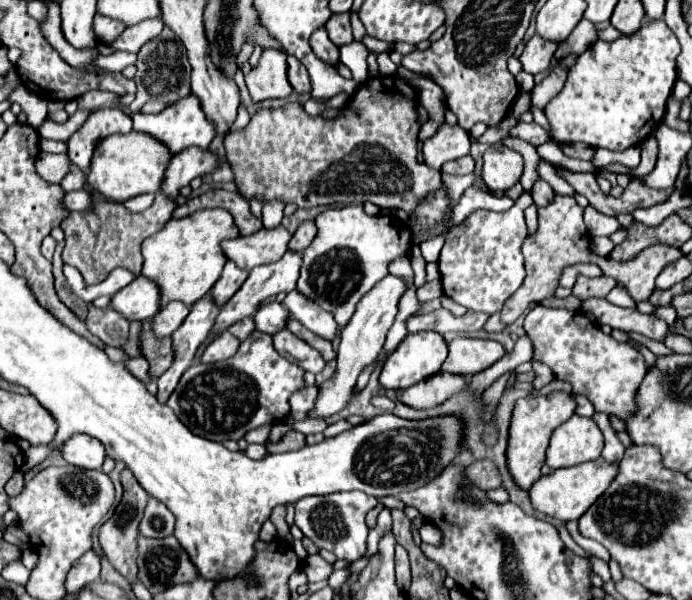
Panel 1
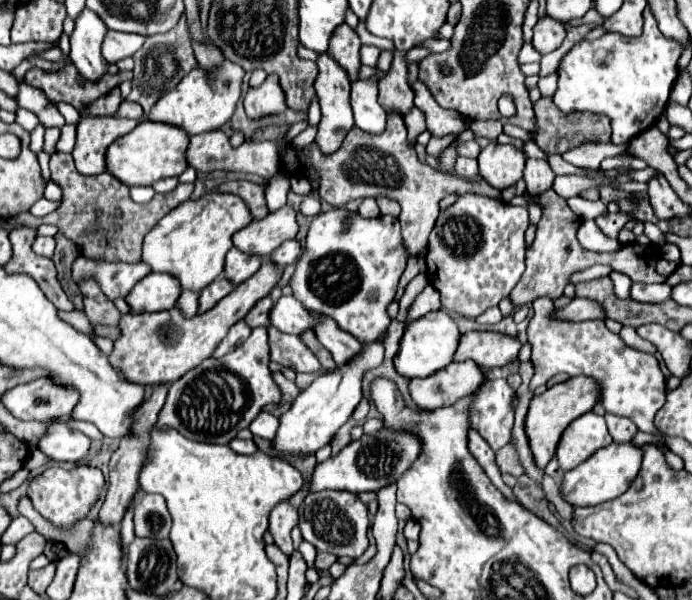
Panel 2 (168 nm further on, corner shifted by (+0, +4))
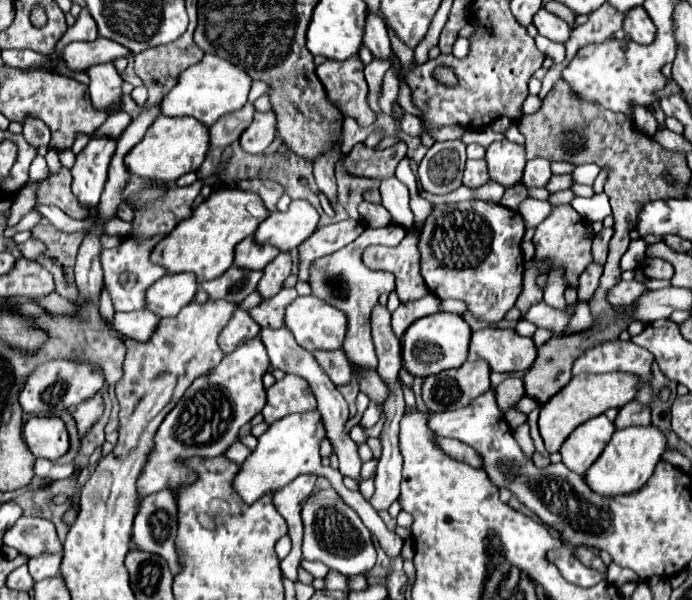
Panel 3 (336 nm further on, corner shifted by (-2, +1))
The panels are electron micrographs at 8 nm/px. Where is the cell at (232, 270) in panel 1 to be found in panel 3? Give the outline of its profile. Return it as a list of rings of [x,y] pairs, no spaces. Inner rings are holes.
[[[248,237],[236,245],[234,253],[234,265],[248,271],[262,271],[280,251],[276,247],[264,247],[254,241],[254,237]]]

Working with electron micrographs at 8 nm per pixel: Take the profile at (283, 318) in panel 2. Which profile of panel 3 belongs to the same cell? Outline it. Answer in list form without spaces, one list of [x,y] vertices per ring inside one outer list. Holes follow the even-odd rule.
[[[296,297],[286,307],[284,325],[308,351],[340,349],[346,335],[346,315],[316,297]]]

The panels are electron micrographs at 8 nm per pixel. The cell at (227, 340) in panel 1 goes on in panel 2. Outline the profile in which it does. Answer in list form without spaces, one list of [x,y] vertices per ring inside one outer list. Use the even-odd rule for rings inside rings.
[[[240,320],[240,322],[236,322],[232,328],[230,328],[230,332],[228,332],[228,336],[218,344],[218,348],[216,348],[216,352],[214,352],[214,356],[216,358],[222,358],[224,354],[228,354],[228,352],[232,352],[238,344],[242,344],[248,336],[250,336],[250,332],[252,332],[252,328],[244,322],[244,320]]]

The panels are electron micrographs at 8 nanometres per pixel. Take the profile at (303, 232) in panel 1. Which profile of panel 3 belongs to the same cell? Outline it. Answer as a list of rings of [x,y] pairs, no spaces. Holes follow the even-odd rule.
[[[280,253],[272,263],[268,263],[268,267],[264,267],[264,275],[258,283],[258,291],[264,299],[276,295],[282,289],[284,279],[290,275],[292,269],[292,259],[288,253]]]

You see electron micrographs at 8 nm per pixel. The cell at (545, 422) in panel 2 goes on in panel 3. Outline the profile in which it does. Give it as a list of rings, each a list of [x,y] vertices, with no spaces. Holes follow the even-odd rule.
[[[604,373],[604,375],[576,375],[572,381],[560,389],[552,399],[548,399],[540,407],[540,419],[538,419],[538,429],[540,437],[544,439],[546,451],[556,453],[566,437],[584,421],[602,415],[610,407],[624,407],[624,403],[632,401],[636,395],[638,379],[630,373]]]

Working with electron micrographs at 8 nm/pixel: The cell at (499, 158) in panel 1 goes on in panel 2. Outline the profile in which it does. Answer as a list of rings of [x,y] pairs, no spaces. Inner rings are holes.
[[[490,142],[478,156],[482,178],[494,188],[514,186],[522,178],[526,156],[512,144]]]

